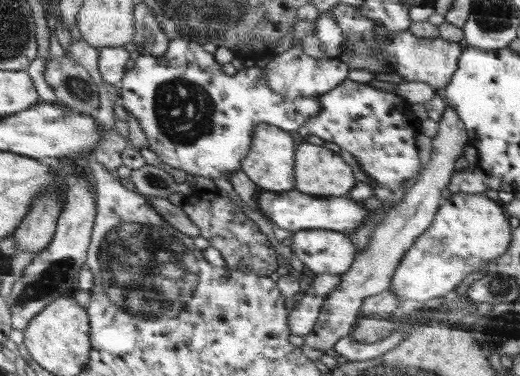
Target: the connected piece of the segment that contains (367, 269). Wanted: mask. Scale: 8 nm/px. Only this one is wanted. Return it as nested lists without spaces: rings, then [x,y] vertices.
[[[446,106],[437,124],[439,132],[432,138],[431,157],[417,183],[406,190],[401,203],[397,203],[393,209],[385,213],[381,223],[371,231],[371,239],[367,241],[367,247],[359,251],[350,270],[341,275],[339,287],[335,287],[335,290],[327,294],[314,330],[304,336],[304,344],[307,346],[321,351],[329,350],[335,346],[337,340],[347,336],[367,296],[378,295],[390,288],[395,272],[406,253],[414,246],[415,240],[418,240],[434,222],[443,201],[443,190],[447,188],[447,184],[450,184],[451,176],[457,171],[455,160],[462,156],[463,147],[470,140],[461,117],[451,106]]]

